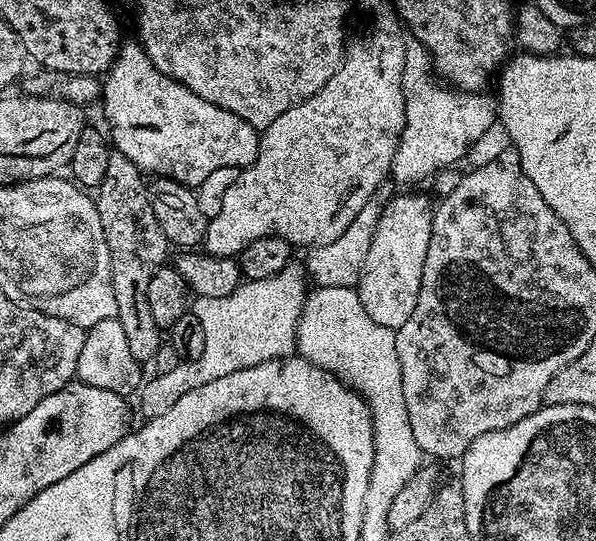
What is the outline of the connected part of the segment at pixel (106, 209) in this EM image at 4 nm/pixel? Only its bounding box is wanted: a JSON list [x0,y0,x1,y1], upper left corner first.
[96,152,168,360]

